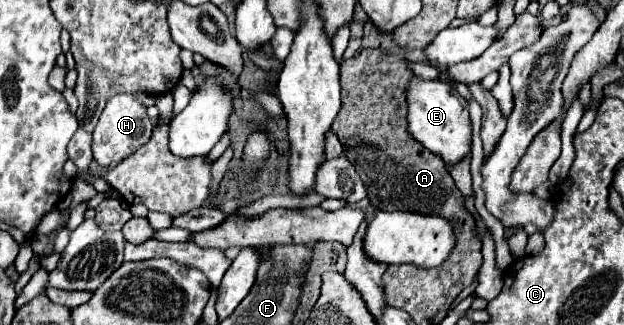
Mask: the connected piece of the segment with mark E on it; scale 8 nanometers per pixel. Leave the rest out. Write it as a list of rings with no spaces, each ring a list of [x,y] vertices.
[[[419,77],[411,79],[409,85],[409,131],[411,135],[427,147],[431,153],[441,155],[445,167],[455,167],[471,151],[471,119],[469,109],[463,107],[457,91],[443,81],[423,81]]]

